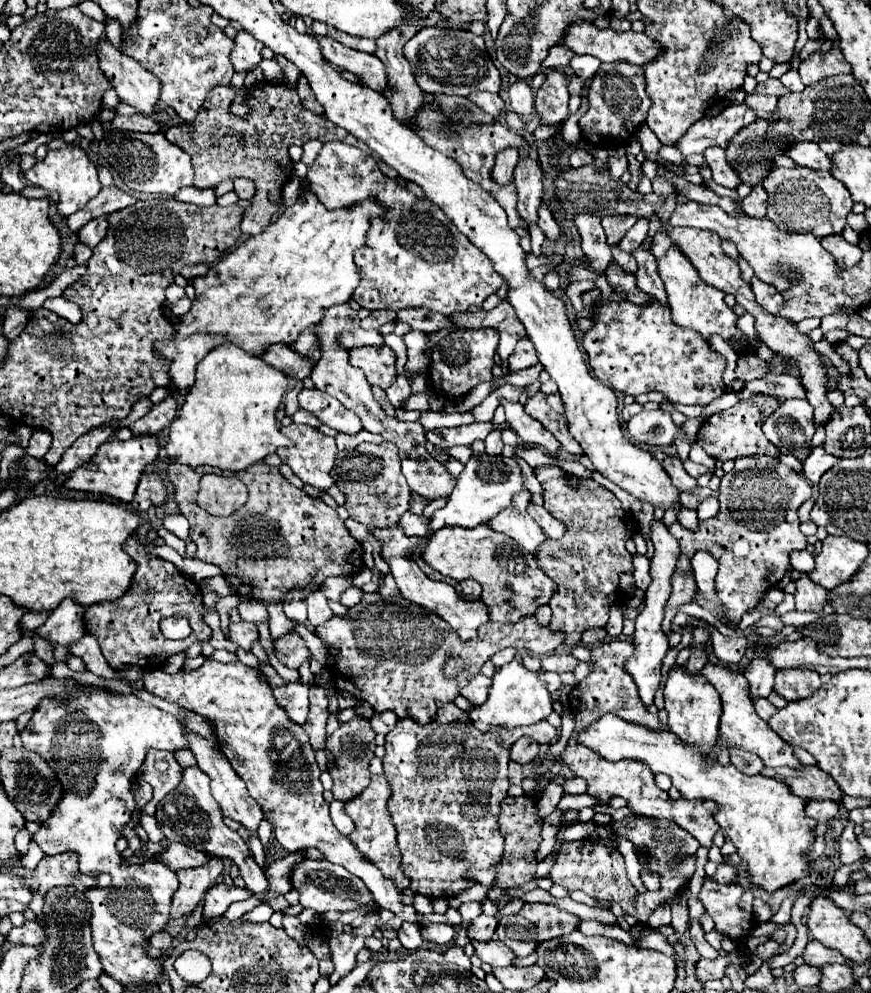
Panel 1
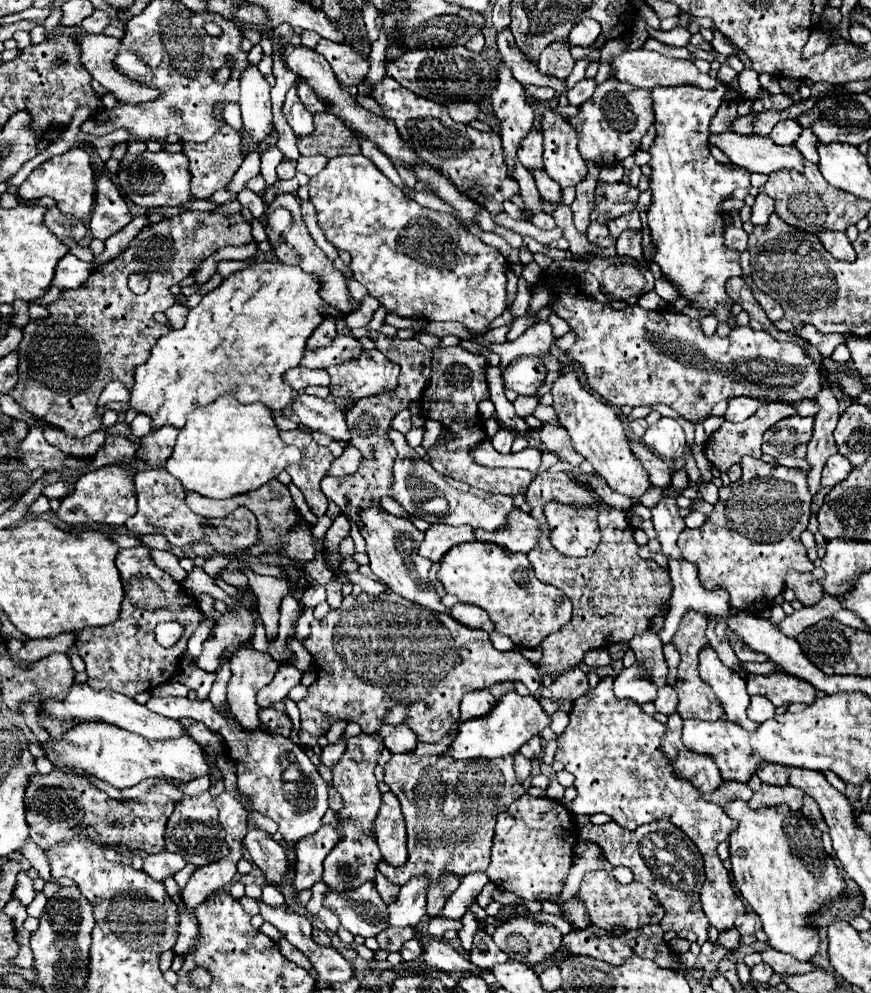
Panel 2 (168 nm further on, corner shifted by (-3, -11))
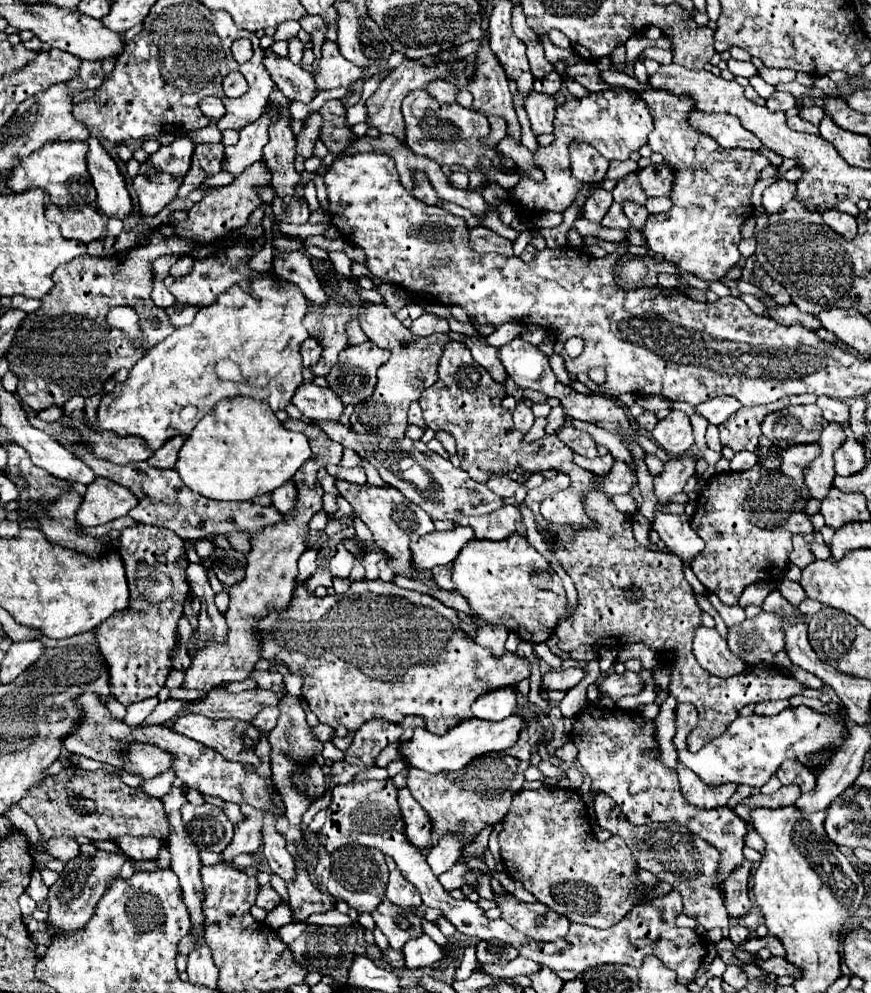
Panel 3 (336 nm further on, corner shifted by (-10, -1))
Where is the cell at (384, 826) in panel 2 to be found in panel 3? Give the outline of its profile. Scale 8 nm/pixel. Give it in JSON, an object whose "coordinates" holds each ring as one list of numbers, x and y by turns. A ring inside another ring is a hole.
{"coordinates":[[407,788,399,790,397,802,399,802,399,808,401,808,403,822,405,822,405,836,407,836,407,840,419,850,431,846,431,840,429,840,431,822,427,822,425,810,415,802,415,798,411,796,411,792]]}

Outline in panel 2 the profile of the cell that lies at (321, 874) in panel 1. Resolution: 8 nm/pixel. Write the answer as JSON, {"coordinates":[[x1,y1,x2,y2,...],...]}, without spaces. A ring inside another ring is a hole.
{"coordinates":[[372,882,346,894,330,892,324,906,340,916,340,924,352,934,374,938,388,928,388,906,382,902]]}

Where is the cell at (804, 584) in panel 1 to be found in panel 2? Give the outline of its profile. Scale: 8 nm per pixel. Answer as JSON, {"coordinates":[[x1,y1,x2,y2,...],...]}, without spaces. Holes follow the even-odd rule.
{"coordinates":[[788,572,788,580,786,580,786,586,796,594,796,598,804,604,804,606,810,606,810,604,816,604,824,592,818,584,818,580,808,572,800,574,800,572]]}

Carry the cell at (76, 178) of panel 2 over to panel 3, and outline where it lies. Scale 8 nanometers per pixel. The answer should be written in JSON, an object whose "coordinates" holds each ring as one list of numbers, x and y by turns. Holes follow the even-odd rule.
{"coordinates":[[45,142,35,154,23,158,23,162,7,176,7,184,13,192,27,192,31,188,43,188,49,200,55,204,95,204,97,194,87,172,87,142]]}

